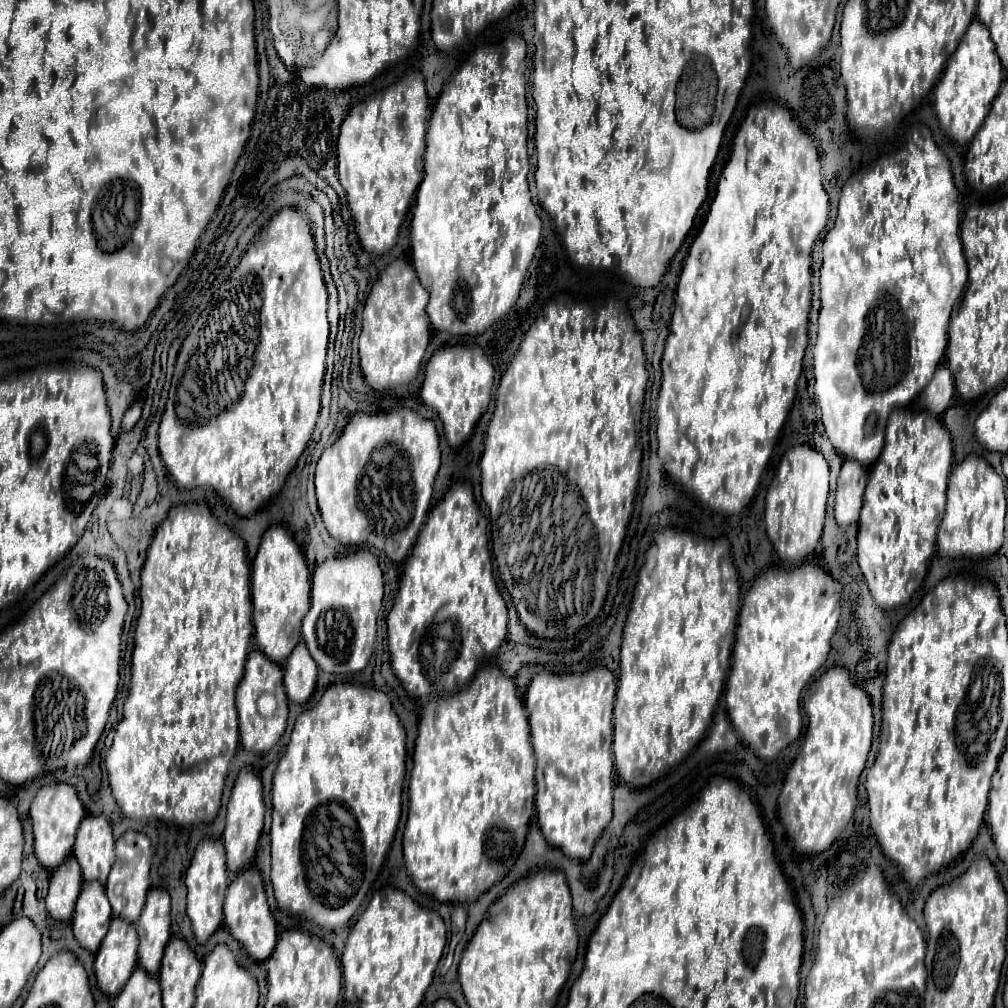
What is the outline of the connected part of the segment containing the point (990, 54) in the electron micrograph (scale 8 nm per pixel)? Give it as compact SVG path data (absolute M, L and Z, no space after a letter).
M972 21L966 35L958 43L956 51L948 59L944 75L934 87L936 115L940 119L944 135L954 145L968 145L972 141L972 137L984 123L994 97L1000 91L1002 81L1004 81L1004 69L996 53L996 45L992 43L988 29L984 29L980 21Z

